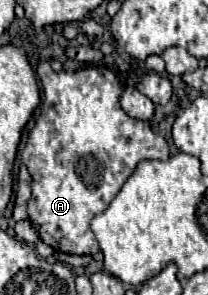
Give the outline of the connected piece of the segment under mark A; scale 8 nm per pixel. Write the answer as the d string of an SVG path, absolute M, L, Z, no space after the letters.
M46 59L38 61L36 75L42 83L42 103L34 127L28 133L28 141L20 153L20 161L28 167L32 175L32 197L28 201L28 215L32 227L38 231L40 239L54 251L74 253L74 255L94 255L98 253L98 243L90 231L90 219L104 211L120 191L122 183L134 171L136 163L142 159L166 159L170 147L162 135L156 135L146 121L130 119L120 107L120 95L124 83L118 71L106 65L104 69L84 67L74 73L52 71Z

